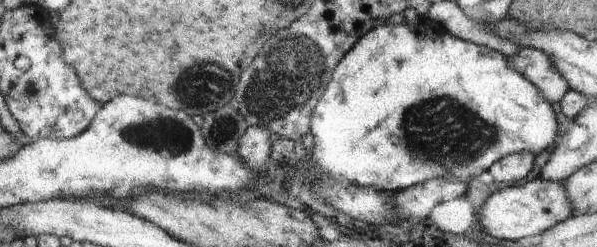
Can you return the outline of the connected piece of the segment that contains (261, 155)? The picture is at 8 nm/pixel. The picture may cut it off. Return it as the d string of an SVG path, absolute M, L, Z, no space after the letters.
M248 126L239 138L237 156L249 167L261 167L268 162L271 155L273 138L269 128Z

